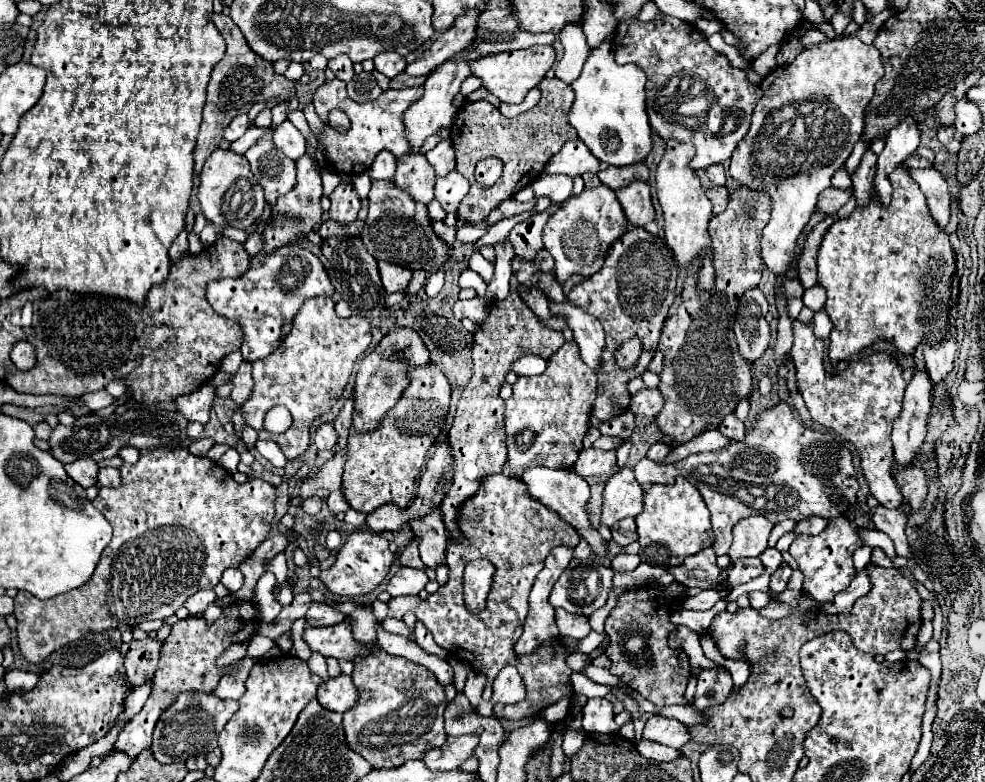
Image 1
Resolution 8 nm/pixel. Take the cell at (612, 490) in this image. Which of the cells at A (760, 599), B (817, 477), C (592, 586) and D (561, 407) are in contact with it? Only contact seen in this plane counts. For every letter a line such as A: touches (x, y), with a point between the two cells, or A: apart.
A: apart
B: touches (636, 479)
C: apart
D: apart

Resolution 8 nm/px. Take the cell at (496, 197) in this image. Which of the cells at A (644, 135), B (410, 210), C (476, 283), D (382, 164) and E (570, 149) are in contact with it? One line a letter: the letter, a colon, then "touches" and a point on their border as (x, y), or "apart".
A: touches (569, 112)
B: apart
C: apart
D: apart
E: touches (556, 153)

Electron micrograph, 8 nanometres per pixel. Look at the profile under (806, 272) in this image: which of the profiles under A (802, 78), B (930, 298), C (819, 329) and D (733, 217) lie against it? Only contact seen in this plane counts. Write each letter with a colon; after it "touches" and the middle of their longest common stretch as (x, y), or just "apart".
A: touches (801, 284)
B: touches (819, 250)
C: apart
D: apart

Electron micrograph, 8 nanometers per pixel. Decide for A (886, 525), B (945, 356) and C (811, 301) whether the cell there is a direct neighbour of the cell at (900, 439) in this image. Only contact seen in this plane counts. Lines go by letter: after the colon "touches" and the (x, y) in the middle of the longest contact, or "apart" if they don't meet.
A: apart
B: touches (928, 378)
C: apart

